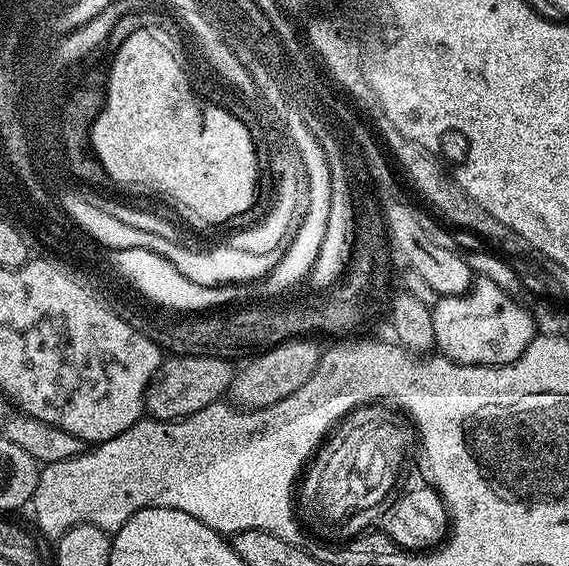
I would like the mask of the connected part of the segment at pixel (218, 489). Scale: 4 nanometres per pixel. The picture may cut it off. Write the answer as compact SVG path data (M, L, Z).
M314 372L306 381L306 385L302 385L297 391L290 393L290 397L282 397L282 401L278 401L269 407L241 409L231 402L221 401L206 405L206 409L198 409L198 413L190 413L184 419L160 420L151 417L141 417L137 423L130 425L130 429L126 429L126 433L118 433L118 437L114 437L110 441L95 444L91 449L83 451L81 455L75 455L66 461L45 463L40 467L38 485L34 489L30 504L30 512L32 511L33 517L36 518L36 527L49 541L59 539L61 535L65 535L71 527L79 523L89 523L103 531L115 533L130 516L142 509L147 507L169 507L170 509L178 509L182 513L190 513L190 517L202 521L210 529L220 532L225 537L234 536L239 531L265 531L266 533L274 533L274 537L282 537L286 541L300 545L302 544L302 538L292 523L289 514L288 486L290 486L290 476L295 474L295 467L299 466L299 460L303 458L308 448L322 438L321 431L330 426L332 419L348 415L349 412L356 409L353 403L344 403L344 414L341 411L336 411L336 409L330 409L326 391L328 391L328 381L322 379L318 372Z

